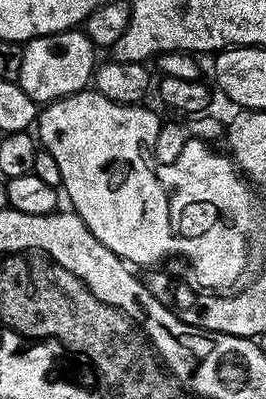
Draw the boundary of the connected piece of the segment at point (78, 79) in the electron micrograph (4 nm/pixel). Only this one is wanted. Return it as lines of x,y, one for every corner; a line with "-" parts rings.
68,30
66,32
54,32
48,36
38,36
23,44
21,74
17,82
21,86
21,90
25,90
25,94
29,94
29,98
35,100
36,105
46,106
53,100
72,96
74,92
82,92
92,83
97,67
95,55
97,55
95,45
81,30

